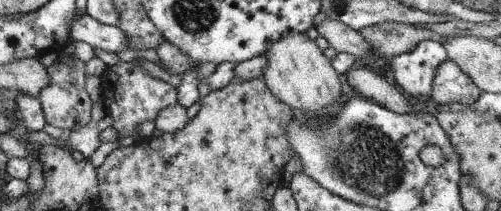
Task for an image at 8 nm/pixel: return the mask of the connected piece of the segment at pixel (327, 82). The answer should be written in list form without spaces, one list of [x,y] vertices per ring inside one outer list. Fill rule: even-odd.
[[[306,33],[283,34],[281,40],[268,46],[263,54],[267,56],[267,66],[263,70],[265,82],[269,92],[277,100],[281,100],[291,107],[301,118],[314,117],[317,112],[323,117],[324,107],[337,105],[341,98],[341,80],[335,68],[331,66],[331,59],[327,58],[315,41]]]

